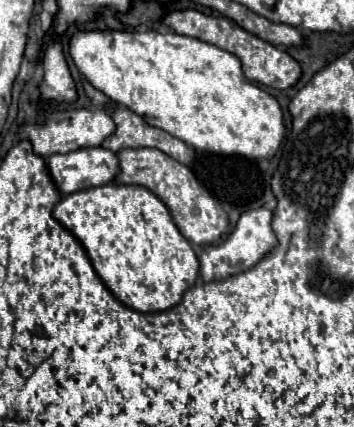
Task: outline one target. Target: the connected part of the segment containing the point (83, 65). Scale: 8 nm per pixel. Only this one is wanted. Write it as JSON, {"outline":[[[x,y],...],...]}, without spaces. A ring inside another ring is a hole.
{"outline":[[[78,30],[70,36],[70,56],[76,64],[76,68],[80,70],[80,74],[100,92],[104,92],[110,100],[114,100],[116,104],[120,106],[126,106],[128,110],[140,114],[146,122],[152,122],[152,126],[160,126],[160,130],[180,138],[182,142],[188,142],[188,146],[196,148],[196,150],[204,150],[204,152],[212,152],[212,154],[226,154],[226,156],[232,156],[232,154],[238,154],[238,156],[244,156],[244,158],[272,158],[284,138],[284,132],[286,132],[286,126],[284,126],[284,118],[282,118],[282,110],[280,110],[280,104],[276,102],[276,98],[272,98],[270,94],[266,94],[264,90],[260,90],[258,86],[250,84],[244,74],[242,74],[242,68],[240,68],[240,60],[214,46],[214,44],[208,44],[208,42],[202,42],[198,38],[192,38],[192,36],[182,36],[182,34],[176,34],[176,32],[170,32],[170,34],[160,34],[160,32],[154,32],[154,30],[146,30],[146,32],[136,32],[136,30]]]}

